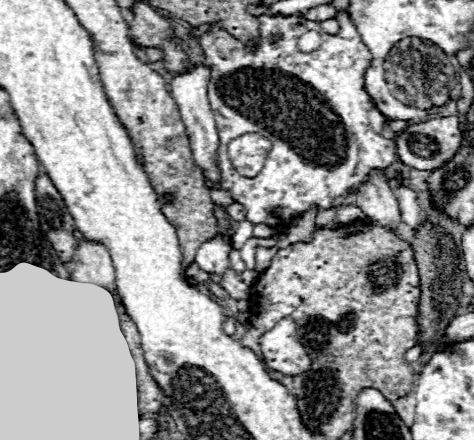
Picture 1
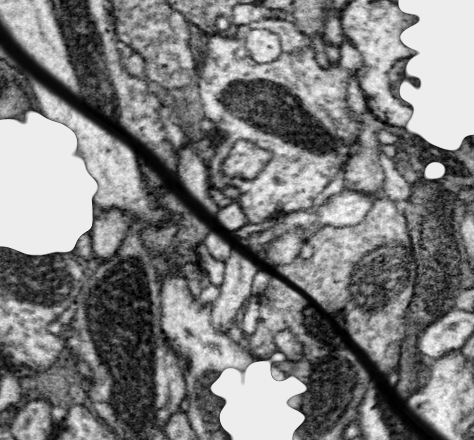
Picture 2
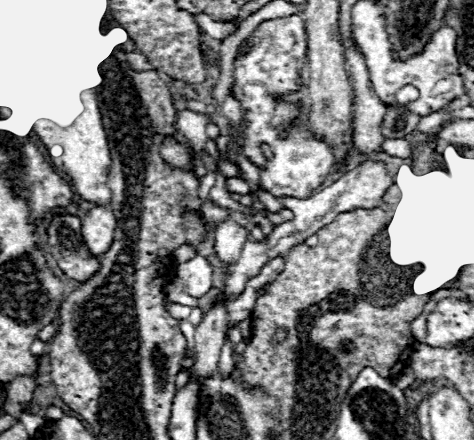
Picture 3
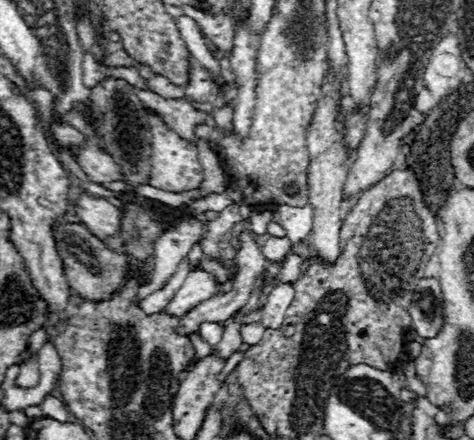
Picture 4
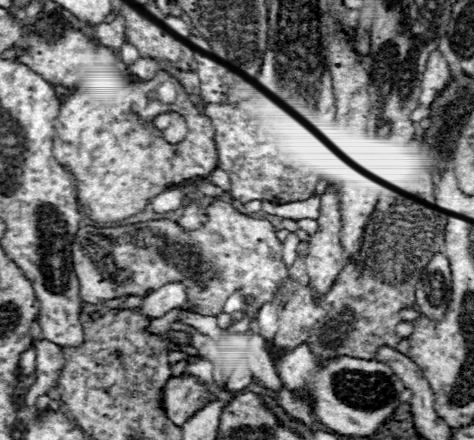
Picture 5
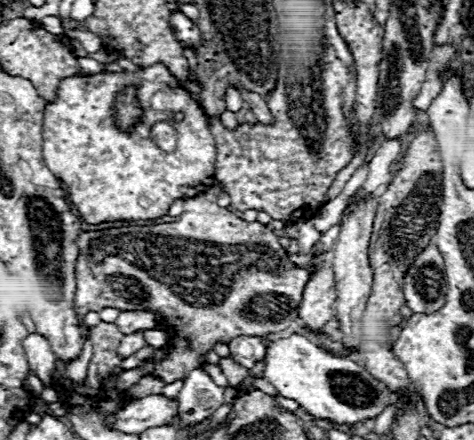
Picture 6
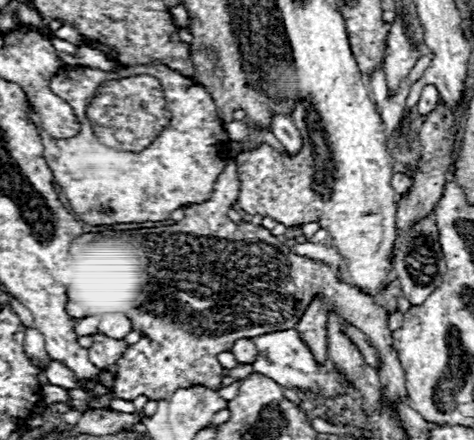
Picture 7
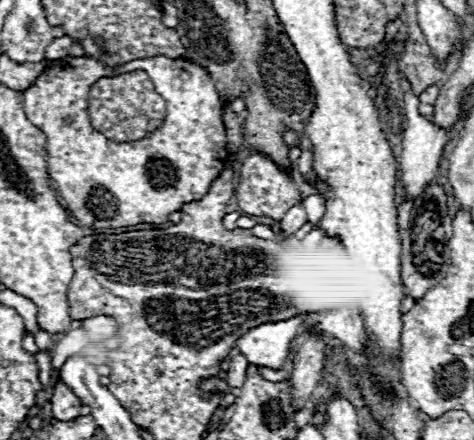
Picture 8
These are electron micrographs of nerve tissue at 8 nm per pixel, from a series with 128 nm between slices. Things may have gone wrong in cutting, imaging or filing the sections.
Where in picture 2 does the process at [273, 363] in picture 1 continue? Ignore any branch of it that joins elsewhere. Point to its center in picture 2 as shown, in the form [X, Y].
[288, 344]

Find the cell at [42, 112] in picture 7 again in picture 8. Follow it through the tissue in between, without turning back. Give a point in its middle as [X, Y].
[20, 77]

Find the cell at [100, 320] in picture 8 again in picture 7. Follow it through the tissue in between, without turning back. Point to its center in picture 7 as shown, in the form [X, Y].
[114, 326]

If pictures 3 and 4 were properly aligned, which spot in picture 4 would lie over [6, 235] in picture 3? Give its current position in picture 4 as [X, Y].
[0, 230]

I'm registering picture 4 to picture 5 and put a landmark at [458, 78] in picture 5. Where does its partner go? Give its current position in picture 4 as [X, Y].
[466, 65]

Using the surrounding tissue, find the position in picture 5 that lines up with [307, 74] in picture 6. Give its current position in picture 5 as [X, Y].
[300, 85]

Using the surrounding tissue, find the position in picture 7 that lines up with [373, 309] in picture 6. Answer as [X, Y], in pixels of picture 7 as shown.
[368, 308]

